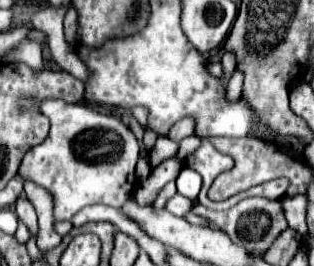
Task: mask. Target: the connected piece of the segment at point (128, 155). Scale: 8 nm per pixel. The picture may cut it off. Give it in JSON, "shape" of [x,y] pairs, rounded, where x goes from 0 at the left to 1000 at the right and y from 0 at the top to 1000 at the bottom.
{"shape":[[[131,372],[118,387],[118,410],[156,440],[162,492],[131,545],[111,545],[99,568],[86,568],[61,628],[61,650],[169,726],[175,823],[226,831],[245,793],[258,793],[271,771],[303,763],[385,778],[430,718],[430,613],[443,590],[443,538],[417,485],[360,432],[309,425],[271,395],[207,387],[201,372]]]}

